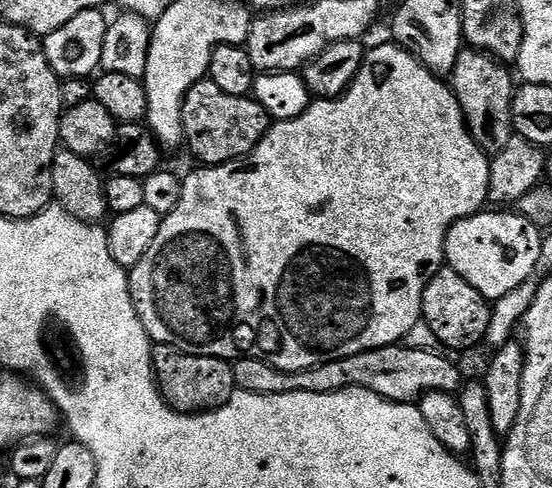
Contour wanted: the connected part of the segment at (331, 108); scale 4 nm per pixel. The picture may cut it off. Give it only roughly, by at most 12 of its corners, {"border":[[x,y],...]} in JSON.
{"border":[[371,48],[195,168],[151,342],[289,373],[405,342],[490,200],[454,90]]}

